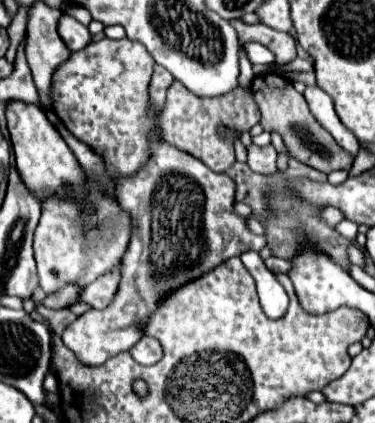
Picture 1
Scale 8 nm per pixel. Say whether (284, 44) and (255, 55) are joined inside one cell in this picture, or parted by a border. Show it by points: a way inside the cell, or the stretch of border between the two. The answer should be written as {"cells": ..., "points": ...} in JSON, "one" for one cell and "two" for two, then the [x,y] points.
{"cells":"two","points":[[241,44],[248,41],[261,43],[273,53],[275,62]]}

